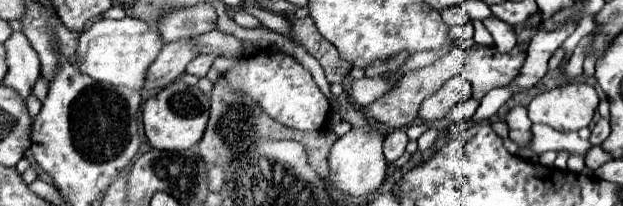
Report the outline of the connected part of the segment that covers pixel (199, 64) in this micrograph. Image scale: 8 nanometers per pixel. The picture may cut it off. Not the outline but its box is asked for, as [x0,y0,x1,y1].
[186,55,214,77]

